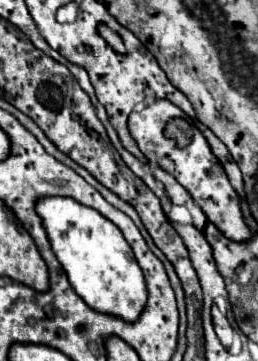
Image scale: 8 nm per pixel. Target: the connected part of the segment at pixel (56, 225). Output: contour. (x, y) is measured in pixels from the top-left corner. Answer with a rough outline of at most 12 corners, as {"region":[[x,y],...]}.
{"region":[[69,196],[35,210],[73,290],[127,322],[147,286],[121,230]]}

